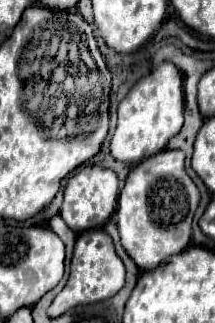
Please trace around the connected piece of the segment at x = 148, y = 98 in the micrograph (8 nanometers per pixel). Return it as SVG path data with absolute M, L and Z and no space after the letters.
M164 62L154 68L146 78L140 78L130 94L118 106L118 126L110 142L112 156L126 164L138 164L166 148L170 138L174 138L184 122L184 90L180 70Z

